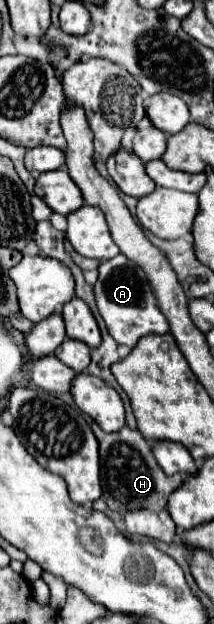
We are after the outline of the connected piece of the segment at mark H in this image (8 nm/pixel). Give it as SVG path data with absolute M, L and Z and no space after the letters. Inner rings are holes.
M92 422L90 428L100 444L100 476L102 476L102 488L106 492L108 508L120 514L140 508L152 508L152 510L166 508L168 496L184 480L182 474L166 476L152 454L150 442L138 430L130 430L128 426L124 426L118 432L108 434L96 422Z

